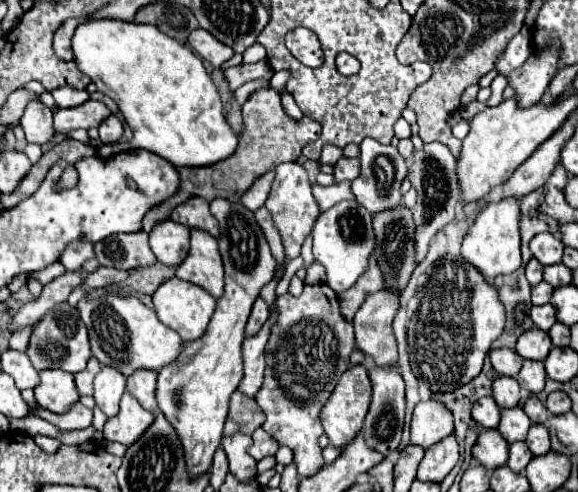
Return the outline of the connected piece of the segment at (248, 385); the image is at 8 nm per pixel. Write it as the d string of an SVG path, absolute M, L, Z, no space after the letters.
M274 311L274 315L270 315L270 319L264 323L262 333L248 337L242 343L242 359L244 359L244 377L240 381L240 391L248 397L254 397L258 393L258 389L262 387L262 379L264 379L264 345L268 341L270 329L274 325L274 319L278 317L278 313Z

